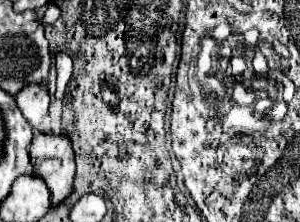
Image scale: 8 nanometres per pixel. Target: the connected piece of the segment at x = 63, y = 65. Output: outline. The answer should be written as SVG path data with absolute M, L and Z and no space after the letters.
M58 52L55 55L55 65L58 69L58 89L56 89L56 99L62 101L64 97L64 89L70 81L72 75L72 59L65 52Z

